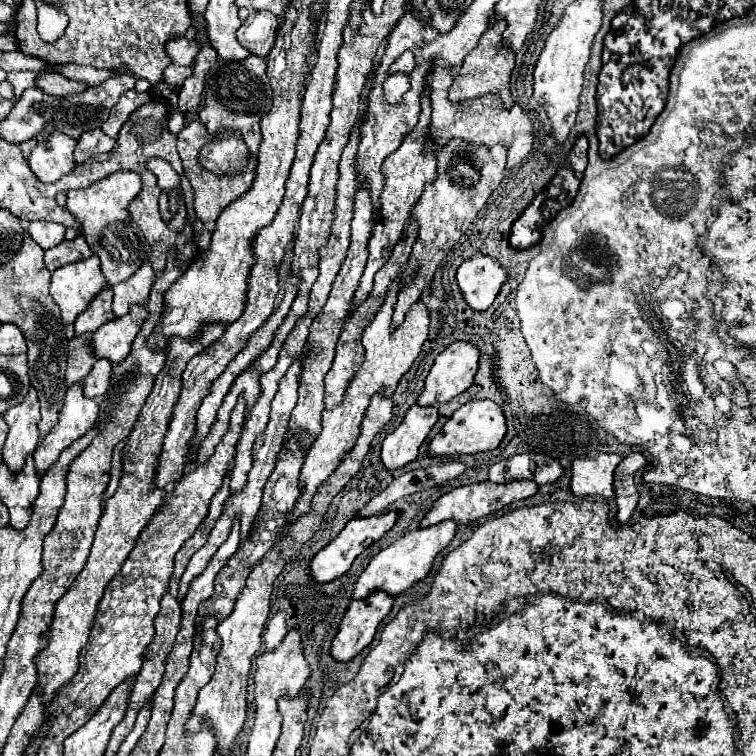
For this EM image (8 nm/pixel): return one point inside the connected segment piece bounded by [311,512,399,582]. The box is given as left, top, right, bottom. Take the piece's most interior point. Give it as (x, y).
(335, 559)

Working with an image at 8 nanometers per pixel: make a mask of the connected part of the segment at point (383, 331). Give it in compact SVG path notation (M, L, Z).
M401 278L393 280L393 284L389 284L389 296L385 296L379 312L375 314L373 322L365 328L363 336L361 336L361 344L365 348L363 354L363 364L357 370L357 376L353 376L353 380L349 382L349 388L345 390L345 400L331 410L323 410L323 430L317 436L317 440L311 444L303 470L301 470L301 484L303 484L303 494L295 504L295 510L289 516L289 522L293 522L297 516L307 514L309 506L311 506L311 498L313 492L317 492L317 484L325 482L331 472L341 464L341 460L345 458L345 454L353 448L357 436L359 436L359 426L363 420L363 414L369 406L371 396L379 390L385 388L387 396L391 396L397 388L399 378L413 366L415 358L419 356L423 342L427 340L427 332L429 332L429 308L423 300L419 300L417 304L411 306L411 310L405 316L405 322L401 326L393 326L393 308L395 308L395 300L401 288Z

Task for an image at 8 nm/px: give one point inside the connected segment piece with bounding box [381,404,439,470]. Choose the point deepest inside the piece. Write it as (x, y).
(401, 447)

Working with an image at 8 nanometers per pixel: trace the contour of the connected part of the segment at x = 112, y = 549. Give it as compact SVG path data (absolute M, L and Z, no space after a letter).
M205 324L201 328L201 338L197 340L183 340L181 336L169 338L167 344L167 362L165 368L157 374L155 386L129 434L129 440L123 450L123 476L119 482L117 492L105 502L103 516L99 520L99 528L95 532L95 542L91 546L91 554L87 558L85 568L75 578L73 586L63 594L63 598L55 604L55 616L49 626L49 630L43 634L47 640L47 646L37 654L35 666L37 666L37 688L41 690L41 702L43 708L51 704L57 690L67 684L73 674L77 674L79 668L79 652L89 640L89 628L93 626L93 616L97 612L97 604L113 578L115 572L121 570L121 564L125 562L125 556L133 550L133 544L137 542L137 536L141 534L141 528L151 520L153 512L161 506L161 500L165 498L165 490L153 488L153 476L157 472L157 456L161 454L161 444L165 440L165 432L169 426L169 420L173 416L173 406L177 404L177 398L181 394L181 374L187 366L187 362L203 352L207 346L217 342L227 326L223 324Z

